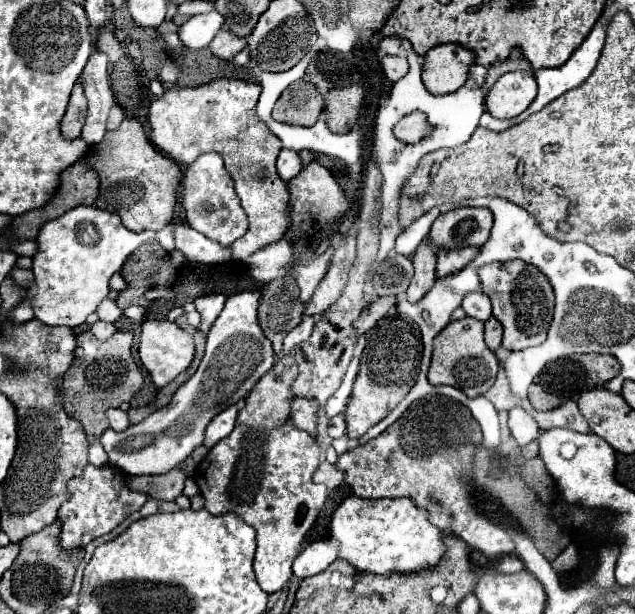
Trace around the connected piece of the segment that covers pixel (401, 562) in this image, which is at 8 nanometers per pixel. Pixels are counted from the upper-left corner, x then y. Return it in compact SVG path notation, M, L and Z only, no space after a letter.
M348 497L334 511L330 521L332 537L340 541L340 555L358 571L378 575L414 573L432 567L444 555L440 529L428 521L426 511L418 509L410 499L378 499L368 501Z

